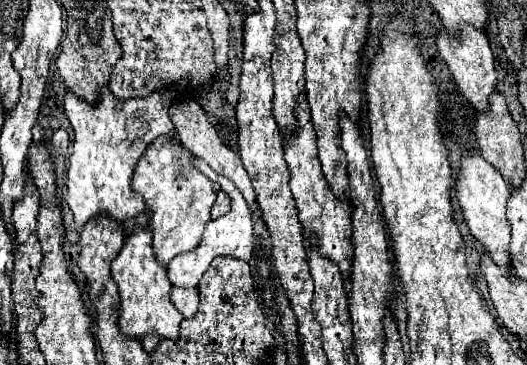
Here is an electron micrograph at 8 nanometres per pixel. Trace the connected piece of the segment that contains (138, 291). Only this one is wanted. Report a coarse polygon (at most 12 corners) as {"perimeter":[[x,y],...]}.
{"perimeter":[[137,228],[111,276],[127,338],[175,340],[183,314],[151,230]]}

